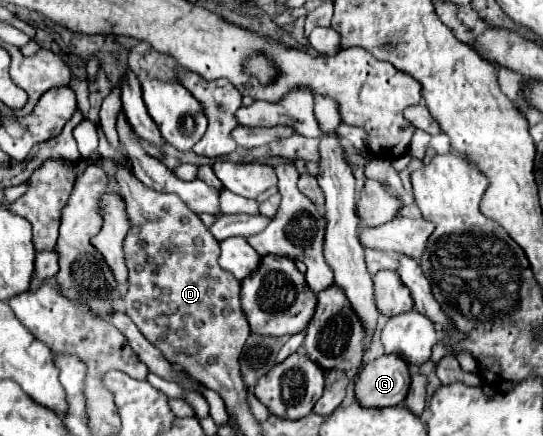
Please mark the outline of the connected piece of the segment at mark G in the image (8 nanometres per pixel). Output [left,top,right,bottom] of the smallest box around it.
[354,355,410,407]

